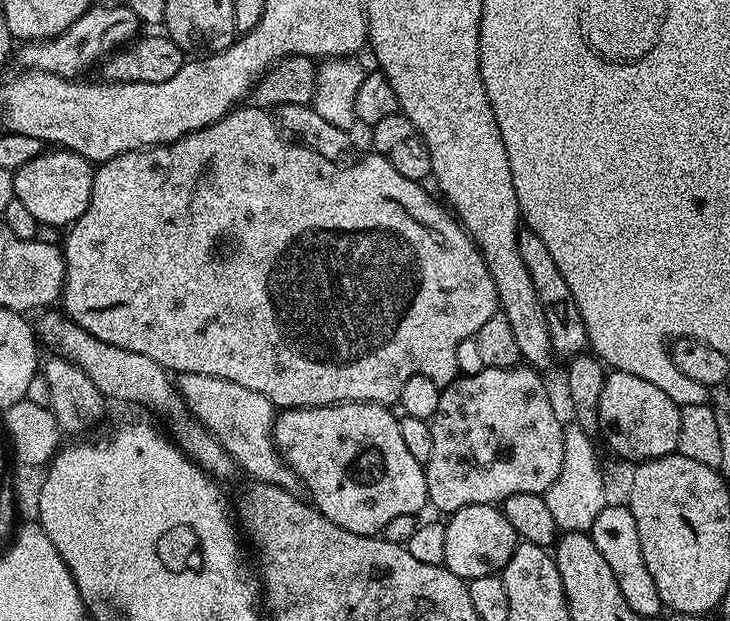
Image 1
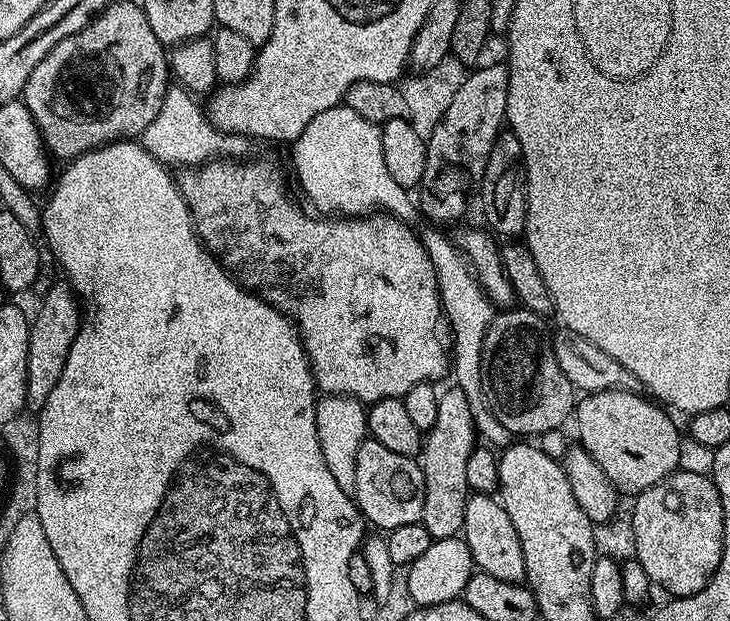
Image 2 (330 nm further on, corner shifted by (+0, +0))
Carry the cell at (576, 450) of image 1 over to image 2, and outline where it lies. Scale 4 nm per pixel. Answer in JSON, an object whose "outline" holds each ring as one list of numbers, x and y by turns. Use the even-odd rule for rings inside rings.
{"outline":[[429,229,422,235,422,243,439,282,440,303,444,308,445,321,450,331,450,370,452,378,455,378,453,381,468,398,479,437,493,449,503,450,513,443,514,437,512,432,494,417,486,401,485,390,482,389,481,348,484,345,485,332,494,319,494,306,481,288,467,257,450,238,448,240,438,233,441,231]]}

